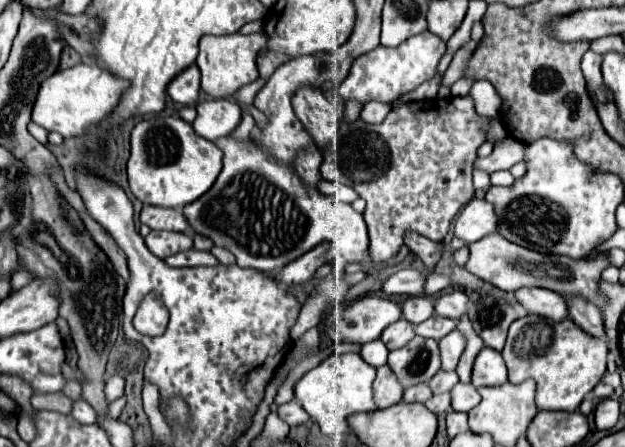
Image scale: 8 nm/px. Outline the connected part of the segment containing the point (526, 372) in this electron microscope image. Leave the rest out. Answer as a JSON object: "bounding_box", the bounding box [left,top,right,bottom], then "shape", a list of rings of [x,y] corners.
{"bounding_box":[503,316,607,412],"shape":[[[523,316],[509,328],[503,358],[509,370],[509,382],[519,384],[527,378],[537,382],[537,408],[539,410],[567,410],[575,412],[583,398],[601,382],[607,364],[607,344],[591,334],[579,330],[571,318],[551,322],[543,316]]]}

